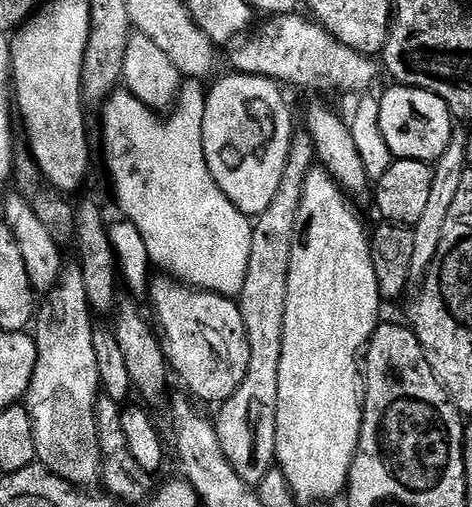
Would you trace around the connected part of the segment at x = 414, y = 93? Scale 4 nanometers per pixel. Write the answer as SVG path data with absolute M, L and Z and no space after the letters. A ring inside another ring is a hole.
M390 85L381 93L380 100L380 130L394 159L415 159L433 164L448 149L456 130L456 120L439 95L415 87Z

